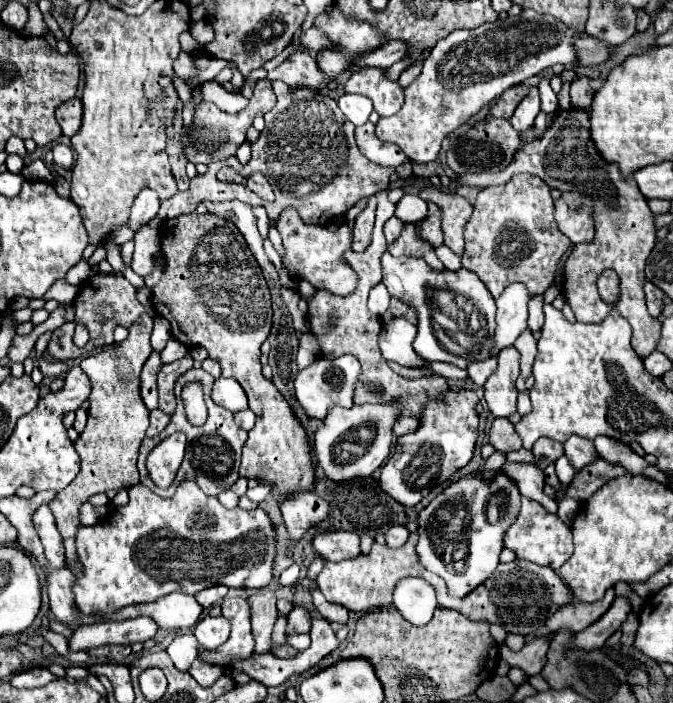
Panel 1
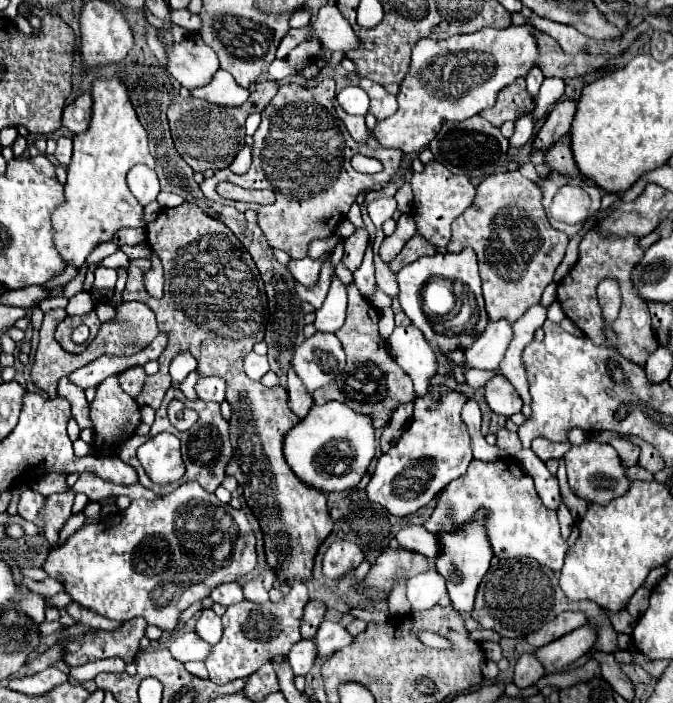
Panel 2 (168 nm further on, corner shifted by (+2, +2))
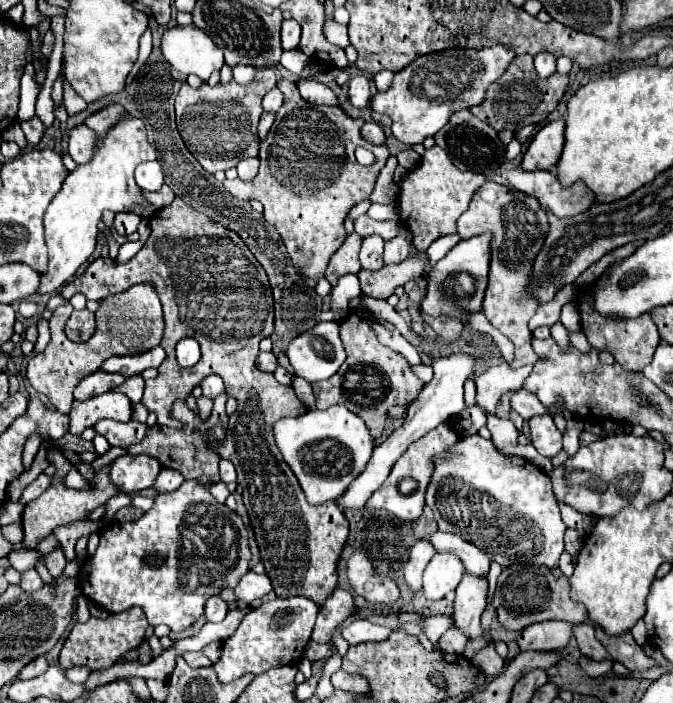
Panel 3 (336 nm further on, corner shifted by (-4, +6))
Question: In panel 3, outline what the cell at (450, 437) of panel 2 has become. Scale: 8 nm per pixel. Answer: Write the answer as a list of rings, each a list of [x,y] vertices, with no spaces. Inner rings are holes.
[[[444,423],[436,429],[432,429],[430,433],[426,433],[424,437],[420,437],[418,441],[414,441],[408,451],[394,463],[388,479],[382,483],[382,487],[378,491],[372,493],[372,497],[366,501],[364,507],[368,509],[386,509],[390,513],[394,513],[396,517],[404,519],[404,521],[416,521],[422,515],[424,509],[424,491],[426,485],[430,483],[430,469],[432,467],[432,455],[434,453],[444,453],[446,447],[450,447],[454,441],[458,441],[458,433],[452,429],[450,423]]]

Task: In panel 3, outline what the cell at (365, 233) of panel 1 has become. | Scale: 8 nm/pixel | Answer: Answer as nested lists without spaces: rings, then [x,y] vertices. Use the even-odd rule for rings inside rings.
[[[350,233],[346,237],[346,241],[342,243],[342,247],[330,257],[330,263],[326,269],[326,279],[330,281],[332,287],[338,283],[338,279],[342,275],[360,271],[360,263],[358,263],[360,243],[362,243],[362,237],[358,237],[358,233]]]

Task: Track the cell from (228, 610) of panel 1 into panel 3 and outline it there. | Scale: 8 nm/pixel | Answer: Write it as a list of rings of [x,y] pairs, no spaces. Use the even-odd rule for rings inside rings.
[[[306,597],[264,601],[258,609],[252,609],[242,619],[234,635],[222,643],[222,657],[214,665],[218,679],[222,683],[230,683],[242,677],[244,673],[260,675],[272,667],[298,663],[302,657],[302,639],[304,639],[304,649],[306,649],[306,643],[310,641],[310,635],[312,635],[316,615],[318,615],[318,605],[314,605],[314,601]]]

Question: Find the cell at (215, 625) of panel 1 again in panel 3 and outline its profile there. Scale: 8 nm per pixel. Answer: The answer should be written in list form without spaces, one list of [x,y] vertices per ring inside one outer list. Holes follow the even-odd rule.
[[[212,595],[208,601],[206,601],[206,611],[204,611],[204,615],[206,615],[206,619],[208,621],[212,621],[212,623],[220,623],[220,621],[224,621],[224,617],[228,615],[228,603],[220,597],[220,595]]]

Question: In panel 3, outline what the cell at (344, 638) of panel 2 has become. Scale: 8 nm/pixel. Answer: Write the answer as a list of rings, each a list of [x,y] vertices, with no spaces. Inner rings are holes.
[[[358,619],[352,621],[350,625],[346,625],[342,629],[342,637],[350,643],[350,645],[358,645],[358,643],[376,643],[376,641],[386,641],[390,637],[392,629],[390,627],[380,627],[374,625],[366,619]]]

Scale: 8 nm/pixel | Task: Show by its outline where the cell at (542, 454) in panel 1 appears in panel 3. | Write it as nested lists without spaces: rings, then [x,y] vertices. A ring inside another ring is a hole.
[[[550,415],[542,417],[532,417],[528,421],[530,435],[532,435],[532,445],[536,451],[544,457],[554,457],[562,449],[562,433],[556,429],[554,421]]]

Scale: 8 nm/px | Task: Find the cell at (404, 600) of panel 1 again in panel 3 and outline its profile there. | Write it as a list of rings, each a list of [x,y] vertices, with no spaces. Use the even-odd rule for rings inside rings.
[[[436,553],[424,571],[422,591],[426,599],[442,599],[456,591],[466,567],[456,553]]]

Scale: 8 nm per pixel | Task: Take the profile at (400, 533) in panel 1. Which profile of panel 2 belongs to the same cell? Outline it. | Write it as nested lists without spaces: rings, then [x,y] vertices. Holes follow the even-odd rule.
[[[408,525],[402,531],[398,531],[396,541],[400,543],[400,547],[422,553],[428,559],[434,559],[436,553],[440,553],[440,545],[438,545],[436,535],[428,533],[424,527],[418,527],[418,525]]]

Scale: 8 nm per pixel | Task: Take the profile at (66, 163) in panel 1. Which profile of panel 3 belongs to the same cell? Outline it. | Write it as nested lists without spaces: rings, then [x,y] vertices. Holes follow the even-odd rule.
[[[80,125],[76,129],[72,129],[70,133],[70,141],[68,141],[68,153],[76,163],[88,163],[98,147],[98,139],[100,135],[96,131],[92,131],[86,125]]]

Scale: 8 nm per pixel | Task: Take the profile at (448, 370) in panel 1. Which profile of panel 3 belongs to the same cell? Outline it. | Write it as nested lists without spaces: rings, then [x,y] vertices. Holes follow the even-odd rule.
[[[508,363],[490,367],[486,373],[476,377],[476,389],[478,389],[476,403],[482,405],[482,409],[488,411],[490,415],[496,413],[500,397],[508,391],[518,391],[532,370],[533,364],[524,365],[520,369],[510,369]]]

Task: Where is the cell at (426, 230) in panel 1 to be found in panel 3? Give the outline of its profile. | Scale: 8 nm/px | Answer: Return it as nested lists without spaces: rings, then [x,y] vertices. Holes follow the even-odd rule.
[[[420,253],[418,257],[408,257],[402,265],[384,265],[380,271],[360,271],[362,295],[374,299],[388,299],[398,285],[404,285],[410,279],[422,275],[428,267],[428,255]]]

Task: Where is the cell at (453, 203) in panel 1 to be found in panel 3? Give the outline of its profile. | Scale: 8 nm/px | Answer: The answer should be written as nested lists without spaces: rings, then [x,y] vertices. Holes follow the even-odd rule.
[[[434,145],[426,151],[422,161],[406,175],[406,179],[398,185],[398,215],[400,223],[404,223],[414,237],[414,247],[418,251],[426,251],[432,241],[438,237],[456,233],[458,217],[468,209],[468,203],[474,191],[486,181],[482,173],[460,171],[444,149]]]

